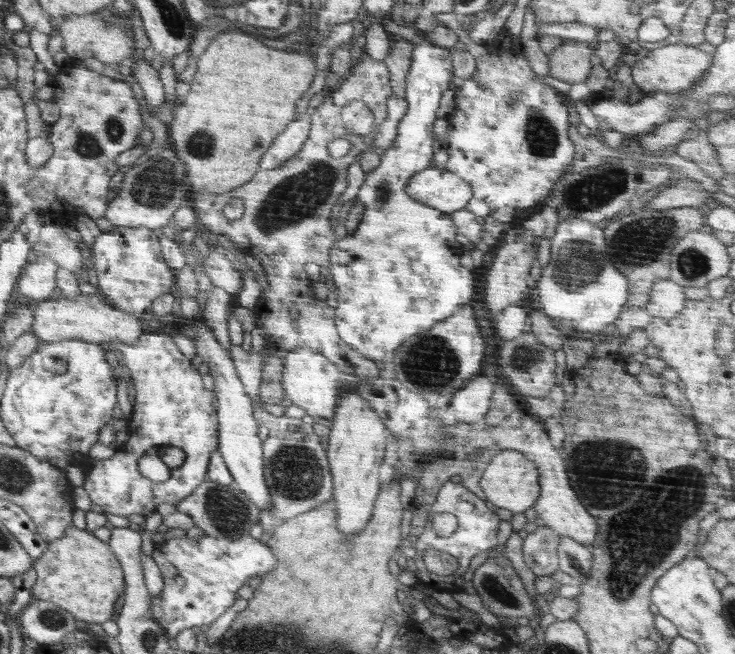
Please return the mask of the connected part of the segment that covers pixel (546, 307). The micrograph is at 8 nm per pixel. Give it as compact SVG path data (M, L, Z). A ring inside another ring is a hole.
M581 218L559 221L551 240L551 257L537 281L538 307L554 326L564 322L581 332L599 332L629 304L626 277L608 258L608 243L598 224Z

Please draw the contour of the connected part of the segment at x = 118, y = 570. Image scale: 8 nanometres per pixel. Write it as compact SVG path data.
M72 527L64 538L52 541L48 552L35 564L39 580L34 586L34 594L38 599L54 601L66 610L75 614L79 620L87 623L104 624L117 614L116 604L122 596L126 596L127 582L125 566L113 551L111 543L104 542L98 535L87 529Z

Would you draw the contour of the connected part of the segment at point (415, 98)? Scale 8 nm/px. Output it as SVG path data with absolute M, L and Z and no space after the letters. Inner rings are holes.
M421 37L416 42L416 48L413 50L412 68L409 70L408 81L405 85L404 98L409 102L408 112L402 118L402 121L399 122L397 138L395 138L390 148L386 148L386 152L381 157L380 165L366 174L365 181L359 187L356 200L365 206L360 224L358 224L352 234L348 234L344 239L339 239L334 248L334 266L331 267L330 275L333 277L333 290L337 295L339 303L336 306L335 318L339 338L352 347L352 349L357 350L360 355L372 361L390 362L394 358L396 350L405 344L404 340L408 340L414 334L418 336L426 330L431 330L438 323L442 323L449 317L453 317L454 313L461 310L460 306L462 304L470 302L470 298L474 294L474 276L472 276L472 272L469 269L464 270L464 268L460 268L460 254L454 252L454 246L456 246L454 236L456 236L457 225L453 222L452 214L436 210L434 207L426 206L425 203L410 198L408 192L405 190L405 186L409 184L414 174L420 173L430 167L430 158L434 154L432 152L432 142L434 142L434 138L432 138L432 122L436 120L436 110L438 110L438 104L440 104L440 96L442 96L442 92L448 90L450 78L452 78L452 58L448 54L448 49L428 41L428 38Z

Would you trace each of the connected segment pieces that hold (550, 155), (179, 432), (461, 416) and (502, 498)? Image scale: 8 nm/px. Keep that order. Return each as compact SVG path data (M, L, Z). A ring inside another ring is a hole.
M496 39L489 45L491 49L492 56L478 57L476 58L476 66L473 75L466 80L459 82L459 88L456 92L454 102L457 103L454 111L448 114L446 117L448 120L448 127L446 130L446 143L444 144L447 153L449 154L448 162L445 164L446 171L450 171L452 174L457 174L460 178L465 179L466 182L470 183L472 186L474 196L484 200L486 204L490 207L489 215L494 218L494 220L499 220L500 222L509 223L510 220L514 220L516 212L524 210L524 206L538 206L542 204L544 198L548 198L552 186L556 184L556 180L562 176L562 172L566 170L564 166L570 164L572 156L574 156L574 148L572 148L572 142L568 140L568 114L566 114L566 106L558 100L558 96L552 92L552 89L548 88L547 84L540 84L540 81L544 81L544 78L539 77L539 81L534 80L534 72L530 70L528 62L524 56L510 56L510 48L504 48L504 44L500 42L499 44L495 42Z
M163 328L150 330L136 344L114 341L108 347L116 352L122 365L131 370L137 389L136 405L128 426L129 441L113 457L98 460L95 463L93 469L86 475L84 488L89 493L95 507L102 508L108 513L127 518L135 514L143 514L147 517L148 514L158 511L158 507L165 502L178 505L179 502L194 494L198 485L201 485L208 478L211 455L219 449L218 430L220 430L220 422L217 418L219 402L214 391L206 390L202 386L202 378L200 378L197 368L198 361L186 358L174 341L174 334L164 331ZM161 446L179 447L186 452L187 458L181 467L174 470L170 480L157 483L144 476L139 462L154 447Z
M478 376L457 390L450 403L455 414L455 422L479 424L489 411L494 387L495 384L488 378Z
M504 450L498 451L488 461L488 465L480 477L479 485L486 495L486 499L497 507L506 508L512 513L528 513L528 508L534 504L534 500L541 496L541 486L538 486L537 466L534 461L525 457L522 451Z

